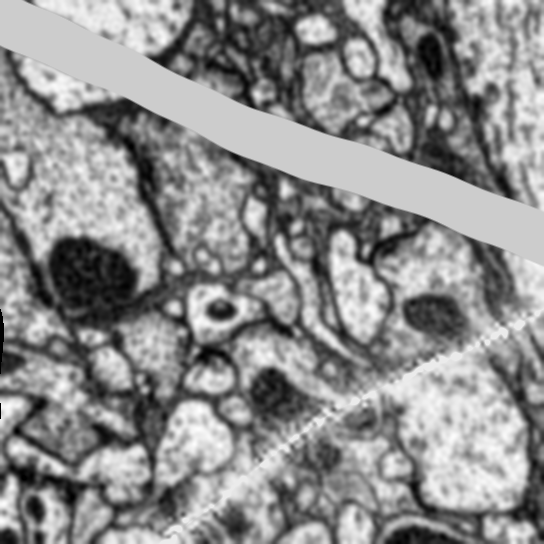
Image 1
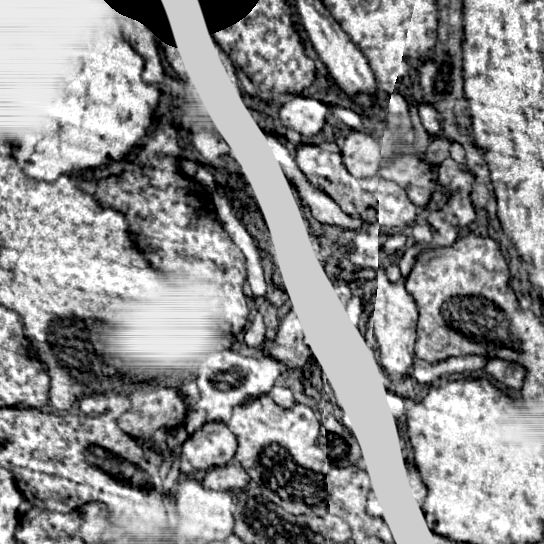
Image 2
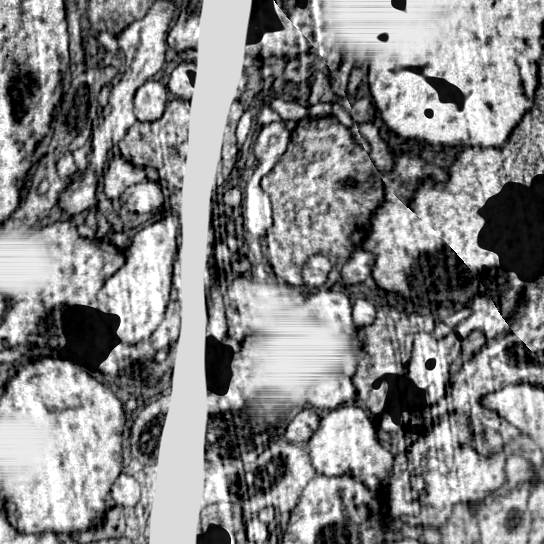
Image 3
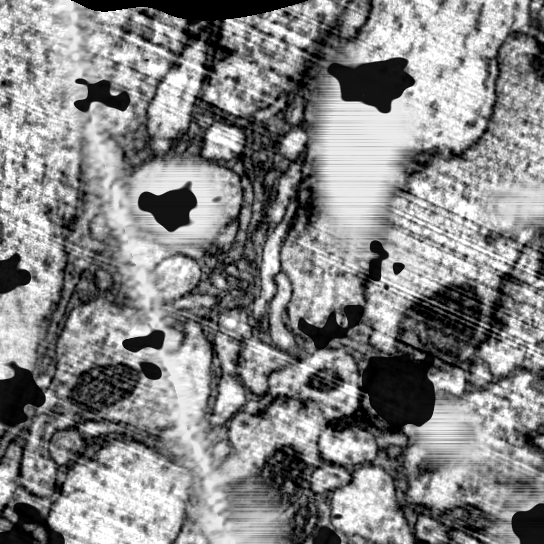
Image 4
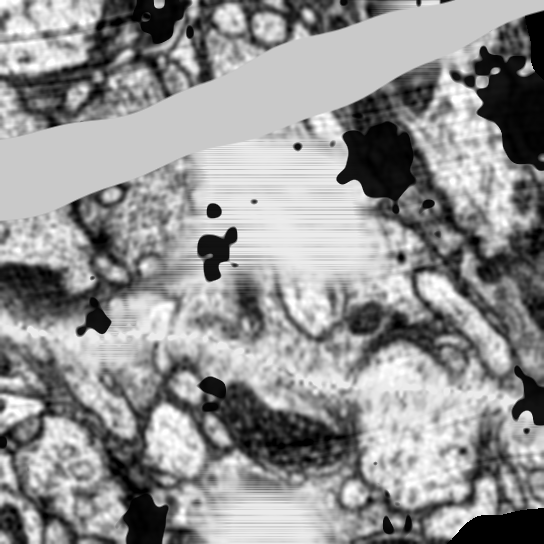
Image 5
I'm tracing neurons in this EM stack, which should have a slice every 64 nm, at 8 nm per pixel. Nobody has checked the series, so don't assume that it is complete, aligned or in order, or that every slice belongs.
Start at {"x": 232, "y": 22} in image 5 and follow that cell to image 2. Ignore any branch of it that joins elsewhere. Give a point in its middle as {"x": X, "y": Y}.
{"x": 306, "y": 115}

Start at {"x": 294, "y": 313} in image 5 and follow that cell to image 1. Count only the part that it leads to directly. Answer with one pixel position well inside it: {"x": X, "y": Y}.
{"x": 361, "y": 300}

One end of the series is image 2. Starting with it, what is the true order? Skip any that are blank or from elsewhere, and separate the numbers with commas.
2, 4, 1, 3, 5

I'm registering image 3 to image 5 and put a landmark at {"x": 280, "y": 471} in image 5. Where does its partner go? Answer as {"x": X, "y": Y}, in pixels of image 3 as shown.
{"x": 240, "y": 464}

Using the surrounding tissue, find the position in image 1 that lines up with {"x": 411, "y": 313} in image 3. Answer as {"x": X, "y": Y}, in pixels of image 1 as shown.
{"x": 124, "y": 313}

